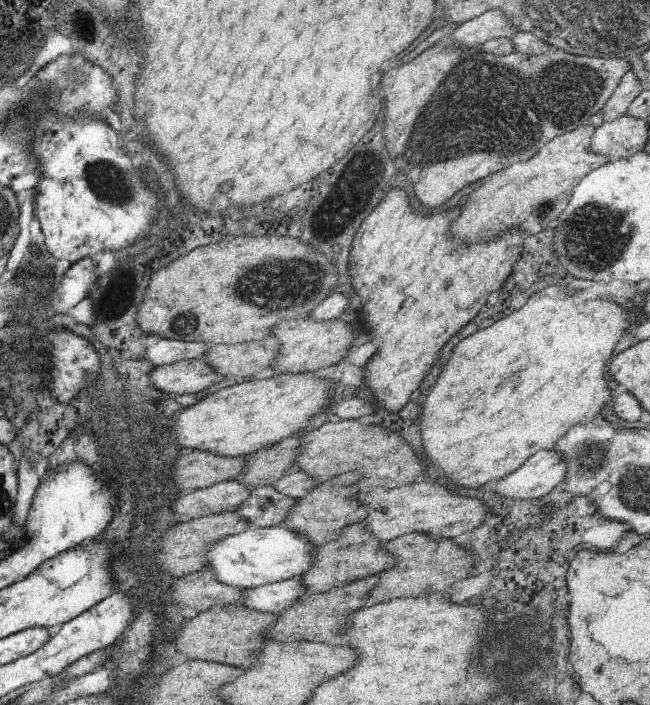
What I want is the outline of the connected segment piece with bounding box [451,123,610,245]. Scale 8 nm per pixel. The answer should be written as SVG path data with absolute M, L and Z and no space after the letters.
M586 123L574 130L554 137L534 157L512 163L506 170L496 172L482 186L464 200L464 208L451 226L451 237L458 237L464 244L487 241L512 227L535 235L552 220L556 220L571 200L576 185L591 173L606 164L606 155L596 154L591 142L596 128Z

